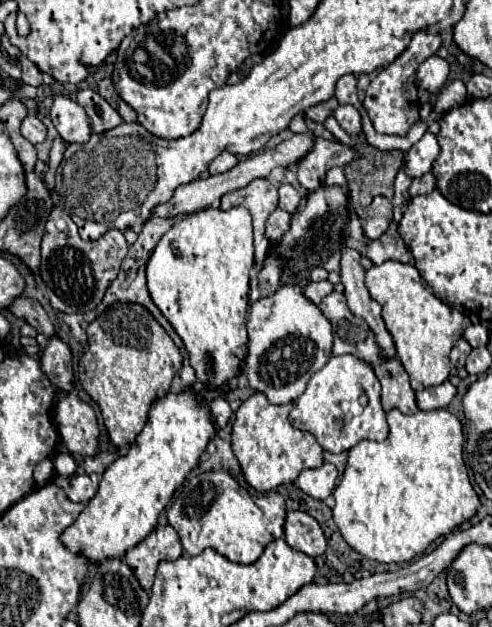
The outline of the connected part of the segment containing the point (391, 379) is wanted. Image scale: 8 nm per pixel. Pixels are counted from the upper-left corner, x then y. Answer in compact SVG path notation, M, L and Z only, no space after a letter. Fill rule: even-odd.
M383 359L373 365L373 371L383 387L381 403L385 411L399 409L401 413L415 413L415 393L409 387L409 375L399 359Z

